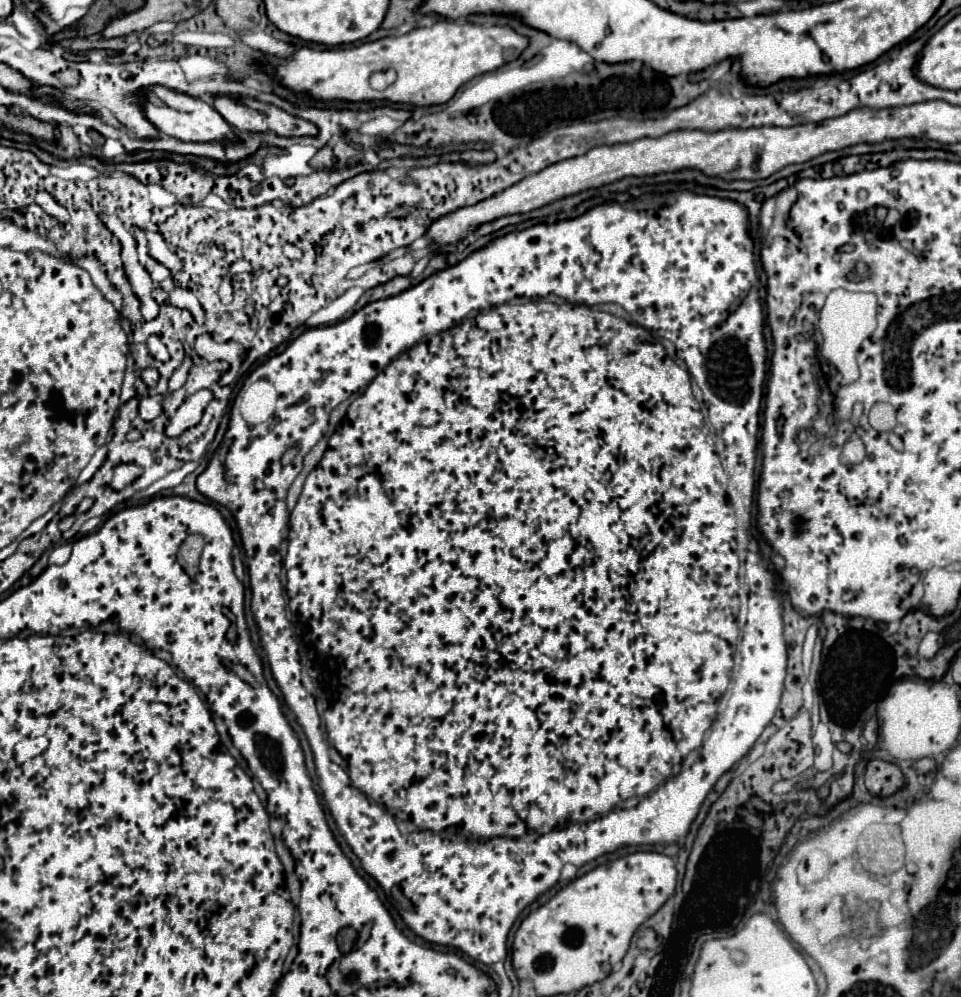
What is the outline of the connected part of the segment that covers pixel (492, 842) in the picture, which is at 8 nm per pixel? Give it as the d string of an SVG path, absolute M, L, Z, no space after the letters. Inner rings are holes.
M665 192L665 193L662 193L662 194L645 194L645 195L643 195L643 196L640 196L640 197L638 197L638 198L634 198L634 199L631 199L631 200L630 200L630 201L628 201L628 202L626 202L626 203L623 203L623 204L621 204L621 203L620 203L620 202L608 202L608 204L600 204L600 206L594 206L594 208L590 208L590 210L586 210L586 212L584 212L584 214L582 214L582 216L578 216L578 218L570 218L570 220L558 220L558 222L554 222L554 224L536 224L536 226L532 226L532 228L526 228L526 230L514 230L514 232L510 232L510 234L506 234L506 236L500 236L500 238L496 238L496 240L492 240L492 242L488 242L488 244L486 244L486 246L482 246L482 248L480 248L480 250L474 250L474 252L472 252L472 254L470 254L470 256L468 256L468 258L464 258L464 260L462 260L462 262L458 262L458 264L456 264L456 266L450 266L450 268L444 268L444 270L438 270L438 272L434 272L434 274L430 274L430 276L428 276L428 278L424 278L424 280L422 280L422 282L420 282L420 284L416 284L416 286L412 286L412 288L408 288L408 290L404 290L404 292L400 292L400 294L396 294L396 296L390 296L390 298L384 298L384 300L376 300L376 302L370 302L370 304L366 304L366 306L364 306L364 308L360 308L360 310L358 310L358 312L354 312L354 314L352 314L352 316L350 316L350 318L346 318L346 320L340 320L340 322L338 322L338 324L332 324L332 326L318 326L318 328L308 328L308 330L306 330L306 332L304 332L304 334L300 334L300 336L298 336L298 338L296 338L296 340L294 340L294 342L292 342L292 344L288 344L288 348L286 348L286 350L284 350L284 352L280 352L280 354L276 354L276 356L270 356L270 358L268 358L268 360L266 360L266 362L264 362L264 364L260 364L260 366L258 366L258 368L256 368L256 370L254 370L254 372L252 372L252 374L250 374L250 376L248 376L248 380L245 380L245 381L244 381L244 383L243 383L243 386L242 386L242 388L241 388L241 390L240 390L240 391L239 391L239 393L238 393L238 395L237 395L237 396L236 396L236 398L235 398L235 401L234 401L234 406L233 406L233 404L232 404L232 407L231 407L231 414L230 414L230 428L228 428L228 432L226 432L226 436L224 436L224 440L222 440L222 444L220 444L220 448L218 448L218 450L216 450L216 452L214 452L214 456L212 456L212 460L210 460L210 464L208 464L208 468L206 468L206 470L204 470L204 472L202 472L202 474L200 474L200 476L198 476L198 480L196 480L196 486L198 486L198 490L200 490L200 492L202 492L202 494L204 494L204 496L208 496L208 498L210 498L210 500L214 500L214 502L220 502L220 504L222 504L222 506L226 506L226 508L228 508L228 510L230 510L230 512L232 512L232 514L234 514L234 516L236 516L236 522L238 522L238 528L240 528L240 537L241 537L241 543L242 543L242 546L243 546L243 547L242 547L242 548L243 548L243 551L244 551L244 552L246 552L246 555L245 555L245 556L246 556L246 566L247 566L247 568L248 568L248 572L250 572L250 588L251 588L251 591L252 591L252 614L254 614L254 619L255 619L255 622L256 622L256 624L258 624L258 628L260 628L260 640L262 640L262 646L264 646L264 650L266 650L266 656L268 656L268 662L270 662L270 668L272 668L272 674L274 674L274 680L276 680L276 682L278 682L278 686L280 686L280 690L282 690L282 696L284 696L284 702L286 702L286 706L288 706L288 708L290 708L290 710L292 710L292 712L294 712L294 714L296 714L296 718L298 718L298 722L300 722L300 726L302 726L302 728L304 728L304 732L306 732L306 736L308 736L308 742L310 742L310 746L312 746L312 753L313 753L313 756L314 756L314 762L315 762L315 766L316 766L316 772L318 772L318 776L320 776L320 788L322 788L322 792L324 792L324 800L326 800L326 804L328 804L328 808L330 808L330 812L332 812L332 818L334 818L334 820L336 820L336 826L338 826L338 830L340 830L340 832L342 832L342 836L344 836L344 838L346 838L346 842L348 842L348 844L350 844L350 848L352 848L352 850L354 850L354 854L356 854L356 856L358 856L358 858L360 858L360 864L362 864L362 868L364 868L364 870L366 870L366 872L368 872L368 874L370 874L370 876L372 876L372 878L376 878L376 880L378 880L378 884L380 884L380 886L382 886L382 888L394 888L394 886L398 886L398 888L402 888L402 894L404 894L404 896L406 896L406 898L408 898L408 900L410 900L410 902L412 902L412 910L409 910L409 911L408 911L408 910L403 910L403 909L399 909L399 913L400 913L400 915L401 915L401 917L402 917L402 918L404 918L404 922L406 922L406 924L408 924L408 926L410 926L410 928L412 928L412 930L414 930L414 932L416 932L416 934L418 934L418 936L420 936L420 938L424 938L424 940L426 940L426 942L434 942L434 944L442 944L442 946L454 946L454 948L460 948L460 950L462 950L462 952L464 952L464 954L468 954L468 956L470 956L470 958L472 958L472 960L476 960L476 962L482 962L482 964L486 964L486 966L492 966L492 964L496 964L496 962L502 962L502 960L505 960L505 958L506 958L506 956L507 956L507 954L508 954L508 951L507 951L507 943L506 943L506 942L507 942L507 938L508 938L508 932L510 932L510 928L512 928L512 924L514 924L514 920L516 920L516 918L518 918L518 914L520 914L520 912L522 912L522 910L524 910L524 908L526 908L526 906L528 906L528 904L530 904L530 902L534 902L534 900L536 900L536 898L538 898L538 896L540 896L540 894L544 894L544 892L546 892L546 890L550 890L550 888L552 888L552 886L554 886L554 884L556 884L556 882L558 882L558 876L560 876L560 868L562 868L562 866L564 866L564 864L568 864L568 862L570 862L570 864L576 864L576 866L582 866L582 864L586 864L586 862L590 862L590 860L594 860L594 858L598 858L598 856L602 856L602 854L606 854L606 852L612 852L612 850L616 850L616 848L620 848L620 846L626 846L626 844L632 844L632 846L638 846L638 844L658 844L658 842L660 842L660 844L672 844L672 842L676 842L676 838L680 838L680 836L684 836L684 834L688 834L688 828L690 828L690 822L692 822L692 820L694 820L694 818L696 818L696 814L698 814L698 808L700 808L700 804L702 804L702 800L704 800L704 798L706 798L706 794L708 794L708 792L710 792L710 790L712 790L712 786L714 786L714 784L716 784L716 780L718 780L718 778L720 778L720 776L722 776L722 774L724 774L724 772L726 772L726 770L730 770L730 768L732 768L732 766L734 766L734 764L736 764L736 762L738 762L738 760L740 760L740 758L742 758L742 756L744 756L744 754L746 754L746 752L748 752L748 750L750 750L750 748L752 748L752 746L754 746L754 742L756 742L756 740L758 740L758 736L760 736L760 734L762 734L762 730L764 730L764 728L766 728L766 726L768 726L768 722L770 722L770 720L772 720L772 718L774 718L774 714L776 714L776 710L778 710L778 704L780 704L780 696L782 696L782 686L784 686L784 676L786 676L786 654L788 654L788 648L786 648L786 640L784 640L784 624L782 624L782 600L780 600L780 598L778 598L778 594L776 594L776 590L774 590L774 584L775 584L775 574L774 574L774 572L772 572L772 571L770 571L770 570L766 570L766 568L764 568L764 562L762 562L762 554L761 554L761 553L760 553L760 550L759 550L759 545L758 545L758 541L757 541L757 540L756 540L756 539L755 539L755 538L754 538L754 537L753 537L753 536L752 536L752 535L751 535L751 533L750 533L750 527L751 527L751 525L752 525L752 521L751 521L751 520L752 520L752 516L751 516L751 510L752 510L752 507L753 507L753 496L754 496L754 488L755 488L755 485L754 485L754 483L755 483L755 482L756 482L756 481L755 481L755 474L754 474L754 471L755 471L755 464L756 464L756 446L758 446L758 428L760 428L760 402L762 402L762 386L764 386L764 378L766 378L766 344L764 344L764 312L762 312L762 304L760 304L760 294L758 294L758 274L756 274L756 260L754 260L754 240L752 240L752 238L750 238L750 218L748 218L748 210L746 210L746 206L742 206L742 204L740 204L740 202L736 202L736 200L730 200L730 198L718 198L718 196L708 196L708 194L692 194L692 192ZM548 296L560 296L560 298L562 298L562 300L564 300L564 302L560 302L560 304L554 304L554 302L548 302L548 300L540 300L540 298L548 298ZM606 302L616 302L616 304L620 304L620 306L622 306L622 308L624 308L624 310L626 310L626 312L628 312L628 314L630 314L630 318L632 318L632 322L626 322L626 320L622 320L622 318L618 318L618 316L612 316L612 314L608 314L608 312L600 312L600 310L592 310L592 308L590 308L590 306L598 306L598 304L606 304ZM702 409L706 409L706 410L708 410L708 416L704 416L704 414L702 414ZM294 446L298 446L298 454L296 454L296 458L294 458L294 460L292 460L292 462L290 462L290 464L288 464L288 466L282 466L282 454L284 454L284 452L286 452L286 450L288 450L288 448L294 448ZM288 511L289 511L289 512L291 512L291 511L292 511L292 516L290 516L290 544L288 544L288 545L287 545L287 544L286 544L286 543L285 543L285 544L284 544L284 545L280 545L280 544L282 544L282 540L284 540L284 538L286 538L286 536L288 536ZM282 557L283 557L283 558L284 558L284 566L286 566L286 570L288 570L288 586L286 586L286 588L288 588L288 596L290 596L290 614L292 614L292 608L294 608L294 610L296 610L296 606L298 606L298 610L306 610L306 620L304 620L304 622L306 622L306 636L308 636L308 632L316 632L316 628L318 628L318 632L330 632L330 652L336 652L336 660L328 660L328 654L326 654L326 652L324 652L324 650L322 650L322 648L310 648L310 644L308 644L308 642L304 642L304 640L302 640L302 648L300 648L300 646L298 646L298 642L296 642L296 638L294 638L294 622L292 622L292 616L290 616L290 622L288 622L288 618L286 618L286 600L284 600L284 594L282 594L282 582L280 582L280 572L282 572ZM282 654L288 654L288 658L290 658L290 654L292 654L292 658L294 658L294 660L282 660ZM300 660L308 660L308 664L310 664L310 668L308 668L308 674L310 674L310 678L312 678L312 684L314 684L314 688L310 688L310 692L308 692L308 690L306 690L306 688L304 688L304 686L302 686L302 680L300 680ZM326 660L328 660L328 662L342 662L342 684L344 684L344 688L342 688L342 694L340 694L340 688L338 688L338 684L336 684L336 682L340 682L340 674L336 674L336 676L334 676L334 672L326 672ZM316 702L318 702L318 704L320 704L320 706L322 706L322 708L324 708L324 710L322 710L322 712L320 712L320 714L324 714L324 712L326 712L326 714L324 714L324 724L326 724L326 732L328 732L328 738L326 738L326 736L324 736L324 730L322 730L322 720L320 720L320 716L318 716L318 710L316 710ZM330 746L332 746L332 748L334 748L334 750L336 750L336 752L338 752L338 754L340 754L340 756L342 756L342 760L344 760L344 766L340 766L340 764L336 764L336 762L334 762L334 760L332 760L332 758L330 758ZM632 796L636 796L636 798L640 798L640 802L638 802L638 804L636 804L636 806L634 806L634 808L614 808L614 806L618 806L618 804L620 804L620 802L622 802L622 800L628 800L628 798L632 798ZM395 818L400 818L400 820L407 820L407 826L408 826L408 827L407 827L407 828L408 828L408 831L406 831L406 832L404 832L404 830L403 830L403 829L401 829L401 827L400 827L400 826L399 826L399 827L398 827L398 822L397 822L397 821L396 821L396 819L395 819Z

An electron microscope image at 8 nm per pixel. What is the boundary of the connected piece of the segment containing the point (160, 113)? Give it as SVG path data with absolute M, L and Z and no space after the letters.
M152 86L152 92L158 96L158 104L150 104L150 102L140 102L142 112L146 116L146 120L158 128L162 134L166 136L174 136L180 138L184 142L206 142L206 140L236 140L236 132L232 130L232 126L204 100L176 92L172 88L164 88L164 86Z

